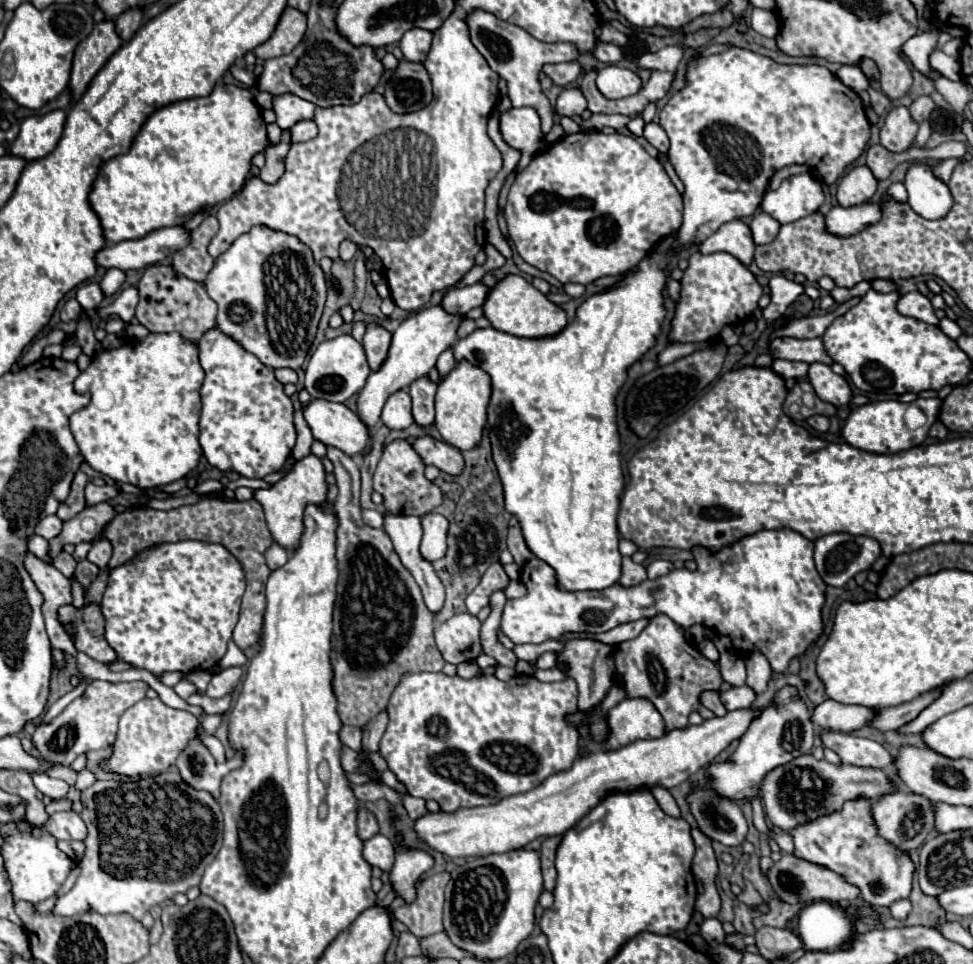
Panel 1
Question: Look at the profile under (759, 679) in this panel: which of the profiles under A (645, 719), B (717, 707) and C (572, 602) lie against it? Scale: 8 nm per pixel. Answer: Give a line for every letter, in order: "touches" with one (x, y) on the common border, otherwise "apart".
A: apart
B: apart
C: touches (767, 659)

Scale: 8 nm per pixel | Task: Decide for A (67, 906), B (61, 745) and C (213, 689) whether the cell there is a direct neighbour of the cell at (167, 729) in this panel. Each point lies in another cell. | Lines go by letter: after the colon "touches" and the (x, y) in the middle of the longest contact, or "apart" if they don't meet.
A: touches (146, 775)
B: touches (121, 716)
C: apart

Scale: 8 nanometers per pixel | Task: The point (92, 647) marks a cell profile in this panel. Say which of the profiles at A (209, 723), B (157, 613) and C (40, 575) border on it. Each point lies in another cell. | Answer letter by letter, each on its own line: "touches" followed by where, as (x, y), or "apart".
A: apart
B: touches (103, 633)
C: touches (57, 613)

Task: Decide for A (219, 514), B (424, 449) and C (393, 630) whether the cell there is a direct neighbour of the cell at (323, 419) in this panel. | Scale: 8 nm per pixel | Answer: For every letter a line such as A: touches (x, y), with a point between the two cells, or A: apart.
A: apart
B: apart
C: touches (341, 451)

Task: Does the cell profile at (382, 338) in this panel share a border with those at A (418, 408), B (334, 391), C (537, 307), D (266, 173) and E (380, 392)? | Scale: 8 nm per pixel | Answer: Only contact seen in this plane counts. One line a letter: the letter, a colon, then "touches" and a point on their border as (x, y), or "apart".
A: apart
B: touches (366, 357)
C: apart
D: apart
E: touches (386, 355)

